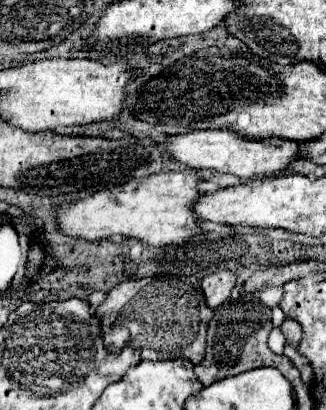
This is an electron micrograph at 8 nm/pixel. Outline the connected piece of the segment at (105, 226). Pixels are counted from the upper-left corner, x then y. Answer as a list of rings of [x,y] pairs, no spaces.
[[[158,172],[144,178],[128,178],[124,184],[106,188],[100,192],[94,192],[88,198],[70,202],[68,206],[54,208],[56,216],[56,228],[60,234],[70,238],[82,238],[82,240],[104,240],[112,234],[120,234],[124,238],[136,238],[140,242],[146,242],[150,246],[168,246],[168,244],[182,244],[190,240],[192,236],[200,234],[198,218],[192,214],[192,202],[200,198],[200,192],[196,190],[196,184],[200,178],[194,172]]]

